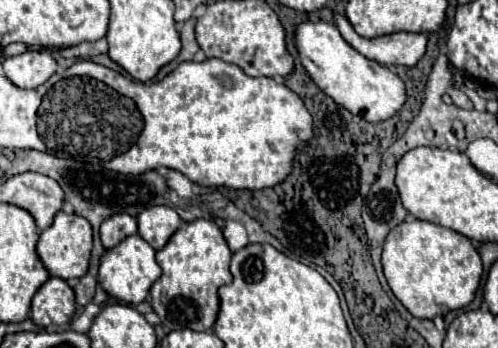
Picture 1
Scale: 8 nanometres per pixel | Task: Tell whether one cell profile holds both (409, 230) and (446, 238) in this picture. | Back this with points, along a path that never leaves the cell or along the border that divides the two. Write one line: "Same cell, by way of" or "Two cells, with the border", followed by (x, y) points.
Same cell, by way of (432, 235)

